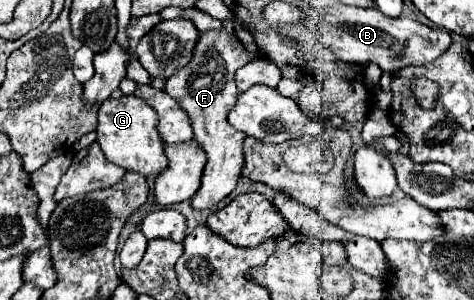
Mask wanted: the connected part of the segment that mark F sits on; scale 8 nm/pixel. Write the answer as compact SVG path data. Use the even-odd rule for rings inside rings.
M226 19L222 21L222 29L210 29L200 33L190 65L174 71L172 77L166 81L164 91L172 99L176 99L178 105L182 105L182 109L188 113L194 129L194 139L202 145L202 149L208 155L202 185L192 197L192 205L196 209L208 209L222 201L236 187L236 181L240 177L244 165L242 141L246 139L246 135L230 127L228 113L232 111L238 97L234 73L256 57L260 57L260 53L256 49L254 37L246 29L242 29L238 21Z

